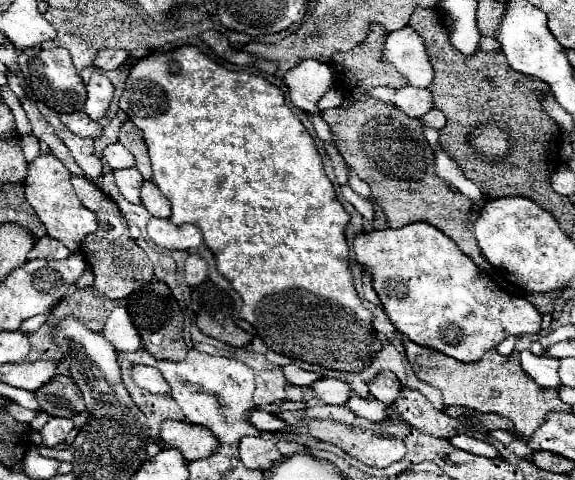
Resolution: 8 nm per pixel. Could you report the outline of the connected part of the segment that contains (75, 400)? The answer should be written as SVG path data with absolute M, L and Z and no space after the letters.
M59 374L53 380L49 380L35 392L35 396L41 404L41 410L51 416L73 418L85 410L81 390L75 384L75 380L71 380L71 376L67 374Z

